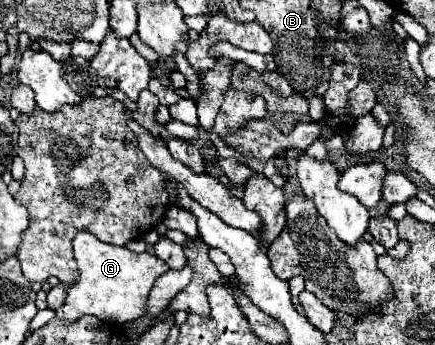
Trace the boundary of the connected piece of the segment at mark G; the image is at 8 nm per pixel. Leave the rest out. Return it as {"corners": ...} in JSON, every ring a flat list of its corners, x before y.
{"corners":[[78,231,74,237,74,259,80,279,68,287,66,303,56,309,56,319,76,321,82,315,94,315,108,323,128,323,146,315,146,301,154,281,168,271,168,265,152,253,132,253,126,247,102,243,88,231]]}

